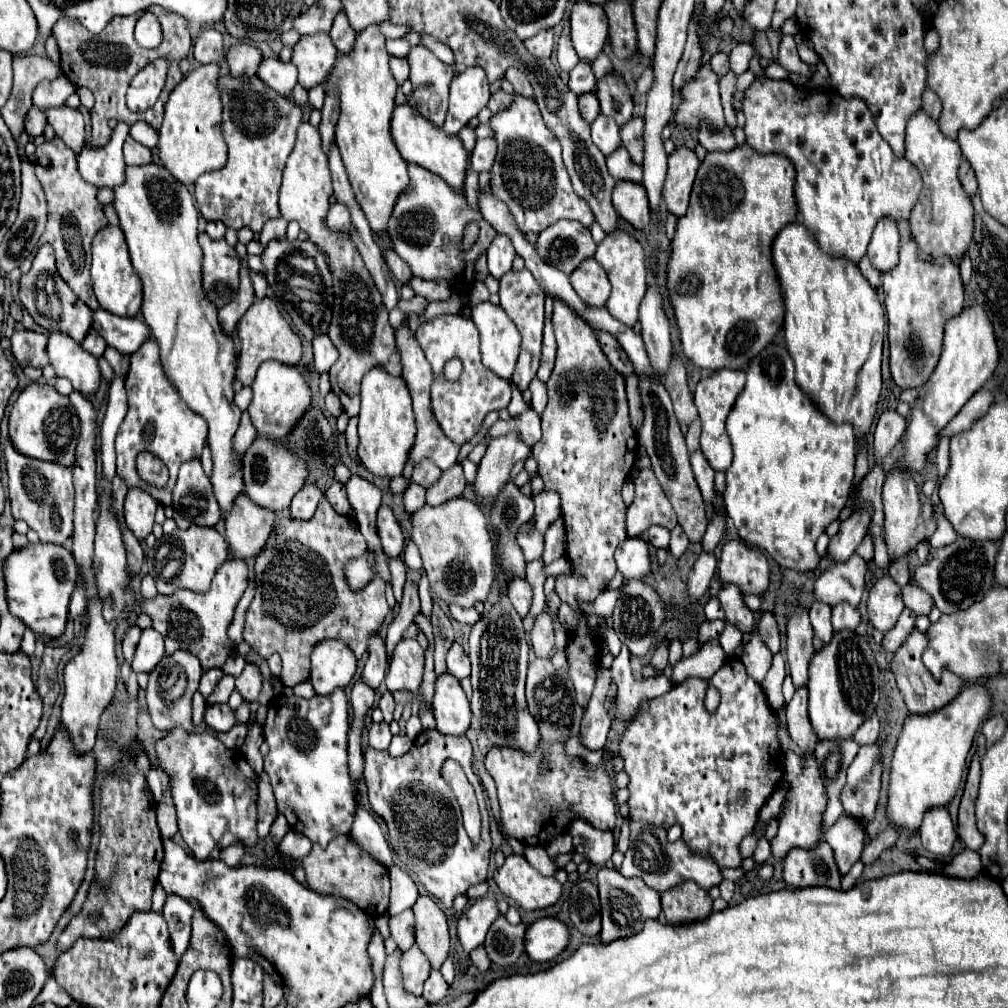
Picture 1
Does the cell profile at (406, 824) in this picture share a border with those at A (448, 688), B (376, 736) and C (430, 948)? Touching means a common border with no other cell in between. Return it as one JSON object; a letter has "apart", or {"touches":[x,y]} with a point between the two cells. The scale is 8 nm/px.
{"A":{"touches":[448,735]},"B":{"touches":[377,749]},"C":{"touches":[438,902]}}

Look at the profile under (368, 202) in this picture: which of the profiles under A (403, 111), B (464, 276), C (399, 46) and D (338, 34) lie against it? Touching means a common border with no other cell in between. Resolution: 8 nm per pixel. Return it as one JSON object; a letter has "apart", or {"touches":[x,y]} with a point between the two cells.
{"A":{"touches":[392,137]},"B":{"touches":[398,197]},"C":{"touches":[386,48]},"D":{"touches":[353,47]}}

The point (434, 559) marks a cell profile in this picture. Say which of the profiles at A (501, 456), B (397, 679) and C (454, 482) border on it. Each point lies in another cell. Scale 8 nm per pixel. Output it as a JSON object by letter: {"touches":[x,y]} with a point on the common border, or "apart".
{"A":{"touches":[482,510]},"B":"apart","C":{"touches":[444,502]}}

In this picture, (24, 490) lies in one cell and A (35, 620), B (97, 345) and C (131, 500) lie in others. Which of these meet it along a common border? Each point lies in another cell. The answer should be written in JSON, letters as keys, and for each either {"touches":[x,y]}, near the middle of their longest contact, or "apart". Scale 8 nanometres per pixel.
{"A":{"touches":[50,543]},"B":"apart","C":"apart"}

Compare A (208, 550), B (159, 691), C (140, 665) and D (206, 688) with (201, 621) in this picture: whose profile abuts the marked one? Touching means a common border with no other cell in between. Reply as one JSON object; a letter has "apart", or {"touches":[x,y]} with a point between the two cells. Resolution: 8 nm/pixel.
{"A":{"touches":[192,590]},"B":{"touches":[190,653]},"C":{"touches":[161,638]},"D":{"touches":[213,667]}}

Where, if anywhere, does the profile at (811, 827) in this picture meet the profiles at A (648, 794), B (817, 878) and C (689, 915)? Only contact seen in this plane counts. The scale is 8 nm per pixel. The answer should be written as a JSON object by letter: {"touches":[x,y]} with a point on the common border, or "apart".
{"A":{"touches":[783,766]},"B":{"touches":[802,849]},"C":"apart"}

